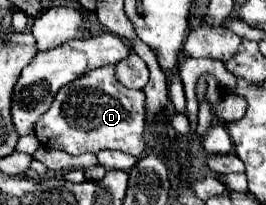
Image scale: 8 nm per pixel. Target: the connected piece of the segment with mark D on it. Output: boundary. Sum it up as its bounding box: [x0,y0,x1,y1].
[35,65,145,157]

